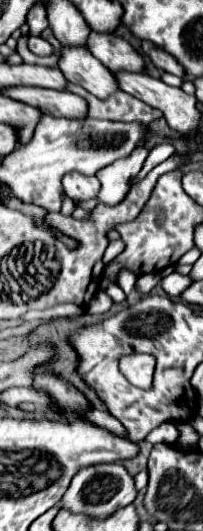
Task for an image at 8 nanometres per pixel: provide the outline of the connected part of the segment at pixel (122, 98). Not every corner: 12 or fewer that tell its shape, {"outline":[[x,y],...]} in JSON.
{"outline":[[79,85],[67,91],[89,101],[89,117],[149,125],[161,111],[117,91],[107,101]]}

